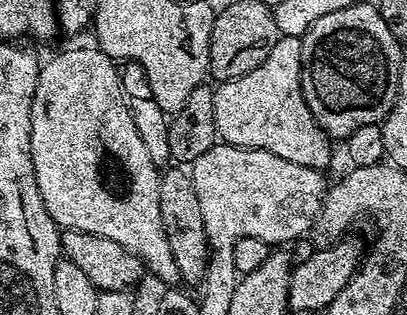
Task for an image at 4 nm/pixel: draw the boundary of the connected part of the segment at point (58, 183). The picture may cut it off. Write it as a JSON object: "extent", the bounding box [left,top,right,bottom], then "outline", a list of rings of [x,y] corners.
{"extent":[30,44,181,288],"outline":[[[89,44],[89,46],[80,46],[77,50],[64,50],[41,65],[38,84],[34,88],[34,104],[30,112],[30,152],[34,160],[34,176],[38,184],[38,192],[42,192],[42,204],[46,204],[46,212],[50,212],[57,226],[64,230],[77,230],[102,236],[106,240],[114,240],[114,244],[122,244],[126,252],[130,252],[144,264],[144,269],[149,275],[153,274],[158,281],[165,282],[163,284],[165,287],[172,288],[181,281],[181,276],[174,256],[171,255],[170,243],[162,226],[161,209],[158,208],[161,171],[154,164],[154,160],[150,160],[146,147],[142,145],[142,136],[138,136],[138,128],[134,128],[130,102],[127,97],[124,99],[124,90],[120,87],[120,74],[116,71],[115,64],[117,65],[112,54],[104,54],[95,45]]]}

